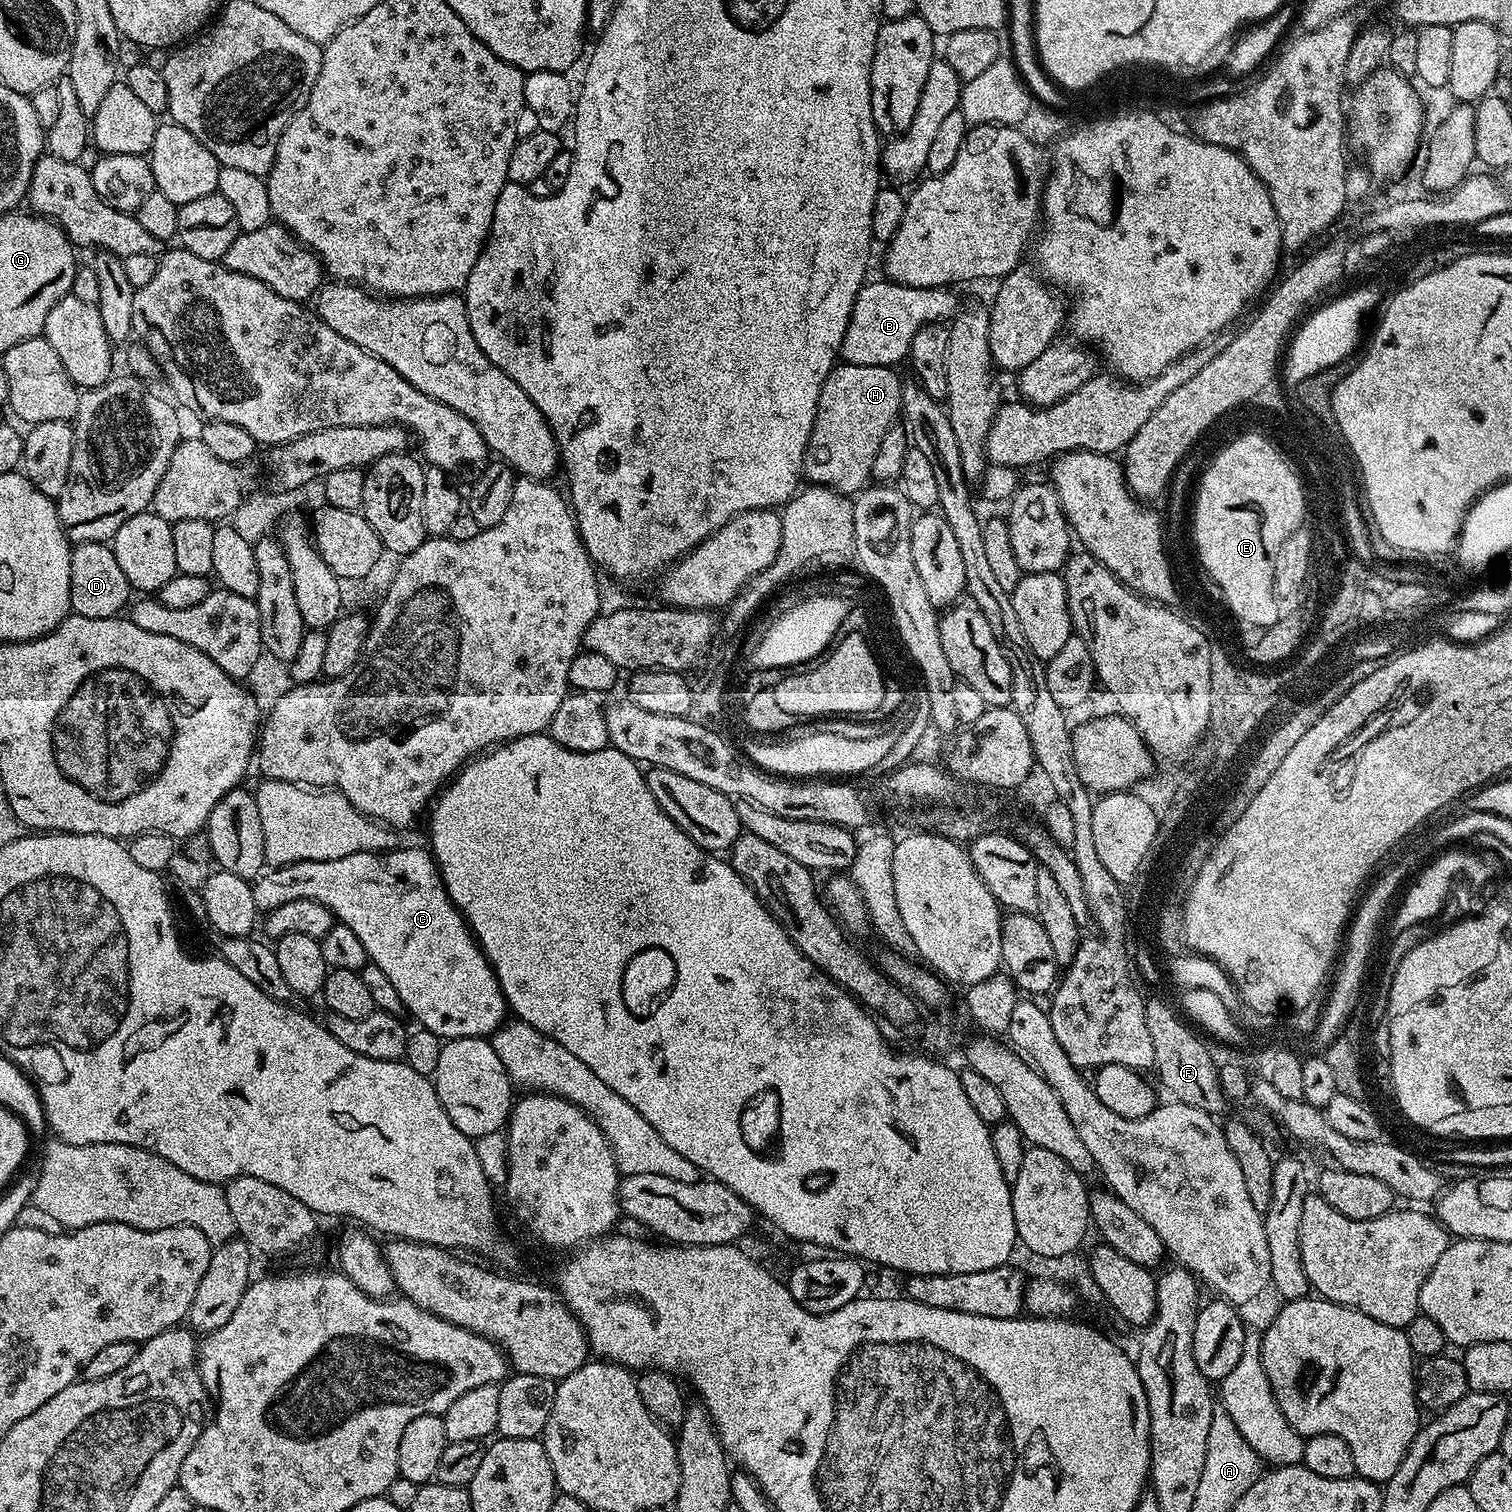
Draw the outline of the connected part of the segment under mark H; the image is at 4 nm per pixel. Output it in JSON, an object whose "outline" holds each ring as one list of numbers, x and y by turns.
{"outline":[[837,363,826,378,826,382,822,382,820,401,804,455,802,476,805,481,816,486,831,488,833,492,841,494,855,494,869,483,874,466,874,454,878,454,882,434,886,434,886,430,894,426,902,412,900,407,902,379,900,380,896,371,895,367]]}

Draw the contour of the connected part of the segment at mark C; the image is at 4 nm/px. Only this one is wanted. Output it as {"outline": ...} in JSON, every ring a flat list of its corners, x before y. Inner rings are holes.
{"outline":[[400,846,379,854,359,852,326,862,303,860,297,864,273,867,252,884,252,893,257,909,264,914,294,898,322,902,322,906,329,908,339,923,354,930,362,946,366,946,369,961,376,964,378,970,384,971,386,978,390,978,394,990,398,990,398,998,402,998,405,1013,409,1017,412,1015,419,1027,433,1032,435,1036,444,1040,457,1040,463,1036,488,1038,509,1015,508,1002,492,963,484,956,472,929,444,889,440,870,427,847]]}

